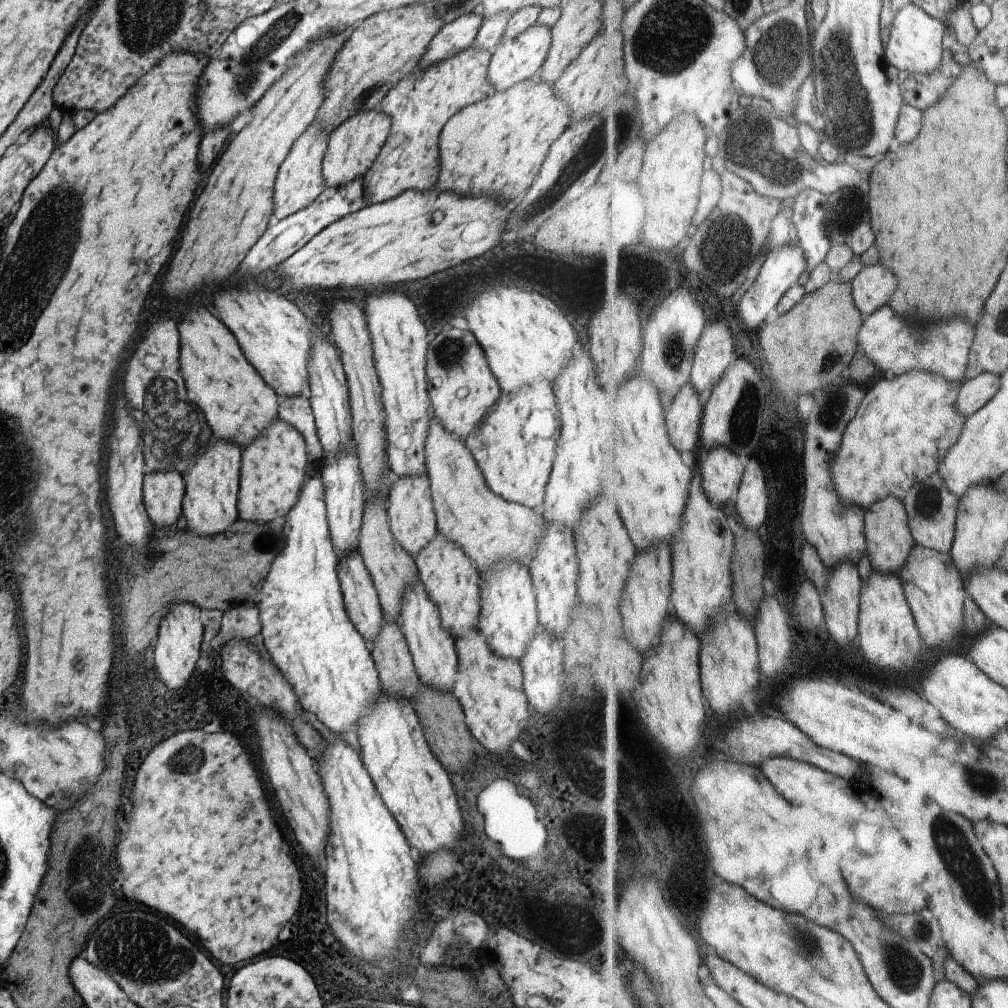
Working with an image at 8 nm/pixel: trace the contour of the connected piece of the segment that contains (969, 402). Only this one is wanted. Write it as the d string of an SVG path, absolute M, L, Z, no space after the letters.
M987 372L975 379L967 380L960 391L959 409L971 417L988 406L1002 390L1001 376L995 372Z

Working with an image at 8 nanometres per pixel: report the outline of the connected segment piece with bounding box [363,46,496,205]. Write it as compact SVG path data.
M468 47L429 67L416 68L389 88L378 110L391 118L390 134L363 176L368 205L387 201L408 189L426 192L434 186L440 172L438 144L444 125L461 108L496 92L488 74L490 57L491 52L484 47Z

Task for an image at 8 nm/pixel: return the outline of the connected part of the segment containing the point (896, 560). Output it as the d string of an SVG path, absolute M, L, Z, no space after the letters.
M890 495L868 508L867 533L871 559L876 569L884 572L901 572L913 548L918 544L911 525L911 514L907 502L901 496Z

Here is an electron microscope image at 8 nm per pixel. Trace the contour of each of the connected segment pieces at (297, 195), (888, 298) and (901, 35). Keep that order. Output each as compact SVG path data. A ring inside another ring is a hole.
M313 121L294 141L290 152L280 165L273 192L274 221L282 220L308 206L324 189L322 161L327 149L327 134L318 121Z
M884 264L868 265L854 280L855 299L866 316L888 306L900 288L896 272Z
M917 2L903 6L896 15L895 25L892 26L891 37L887 44L887 57L902 73L931 73L937 71L945 57L945 40L949 26L943 20L931 15Z

